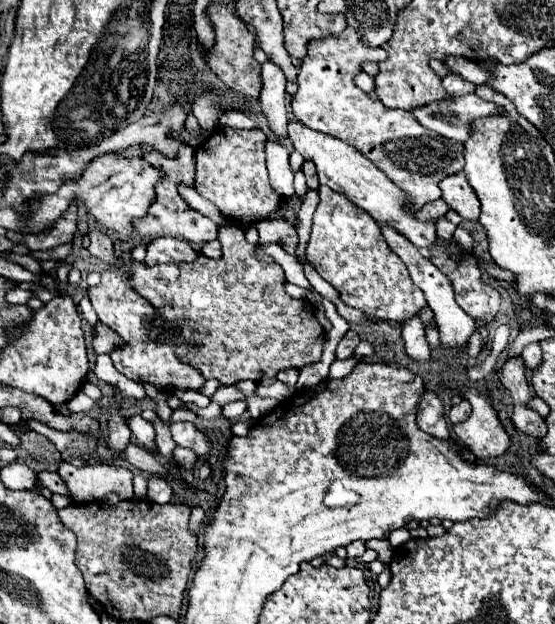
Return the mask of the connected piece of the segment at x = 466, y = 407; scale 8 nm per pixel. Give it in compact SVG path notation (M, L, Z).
M464 399L462 403L458 403L458 405L452 405L448 419L450 419L450 423L460 423L460 421L468 419L470 411L472 411L472 407L470 407L470 403Z

